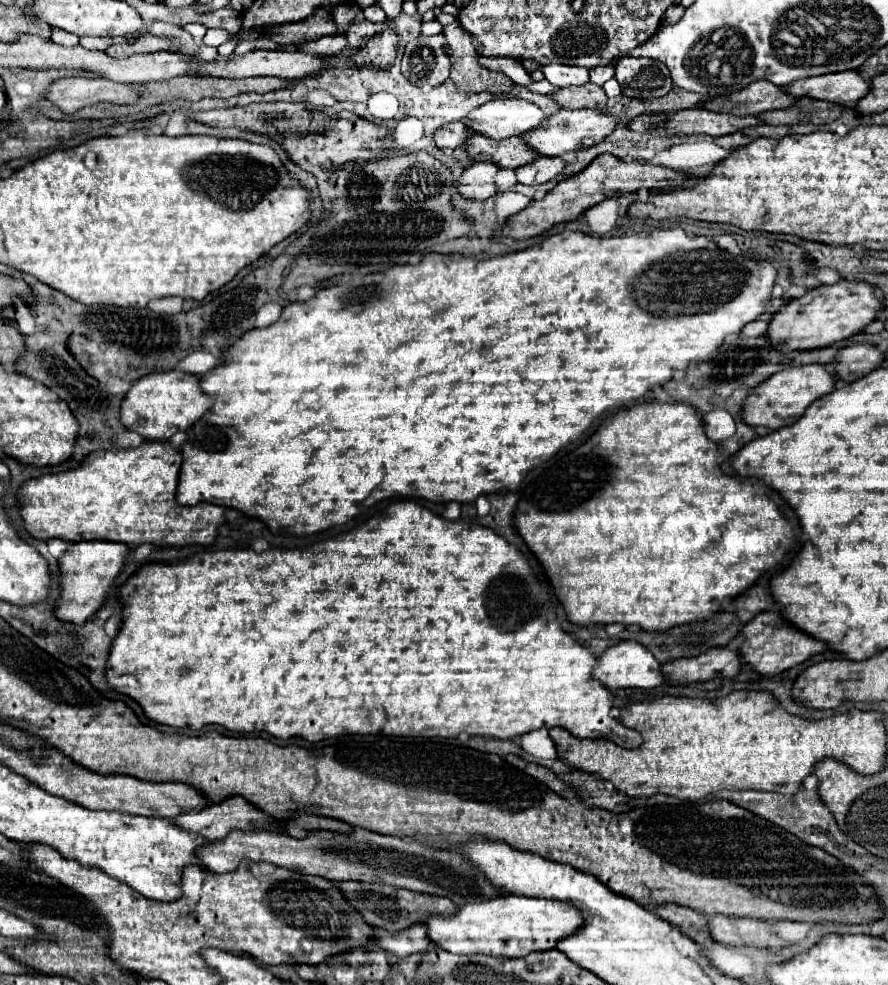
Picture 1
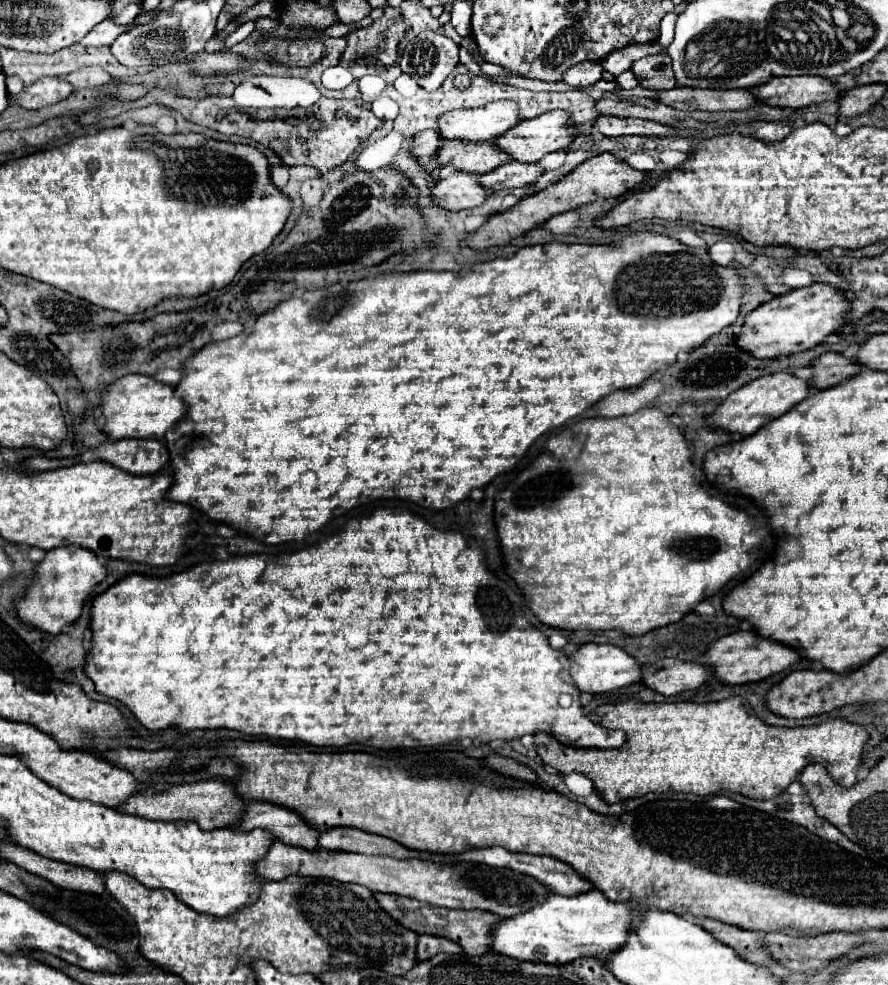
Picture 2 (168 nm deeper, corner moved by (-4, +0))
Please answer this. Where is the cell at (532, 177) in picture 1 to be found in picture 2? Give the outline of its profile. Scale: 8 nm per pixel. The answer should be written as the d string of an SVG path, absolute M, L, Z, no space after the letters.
M510 160L494 168L492 172L478 176L478 184L486 188L486 194L492 194L492 192L498 192L498 188L510 190L510 188L534 184L542 176L542 172L544 170L538 164L522 164L522 162Z

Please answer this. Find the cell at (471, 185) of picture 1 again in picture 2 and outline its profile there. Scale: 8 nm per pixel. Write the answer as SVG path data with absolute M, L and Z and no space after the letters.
M456 172L450 178L438 180L430 192L438 208L460 212L474 206L480 206L486 200L486 190L478 184L478 174Z

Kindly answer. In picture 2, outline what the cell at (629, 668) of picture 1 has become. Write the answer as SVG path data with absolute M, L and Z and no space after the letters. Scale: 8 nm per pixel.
M586 642L576 652L572 652L568 658L570 658L570 676L580 692L602 694L602 692L630 686L634 682L640 682L640 678L642 678L640 664L632 656L628 656L624 650L620 650L612 644Z

